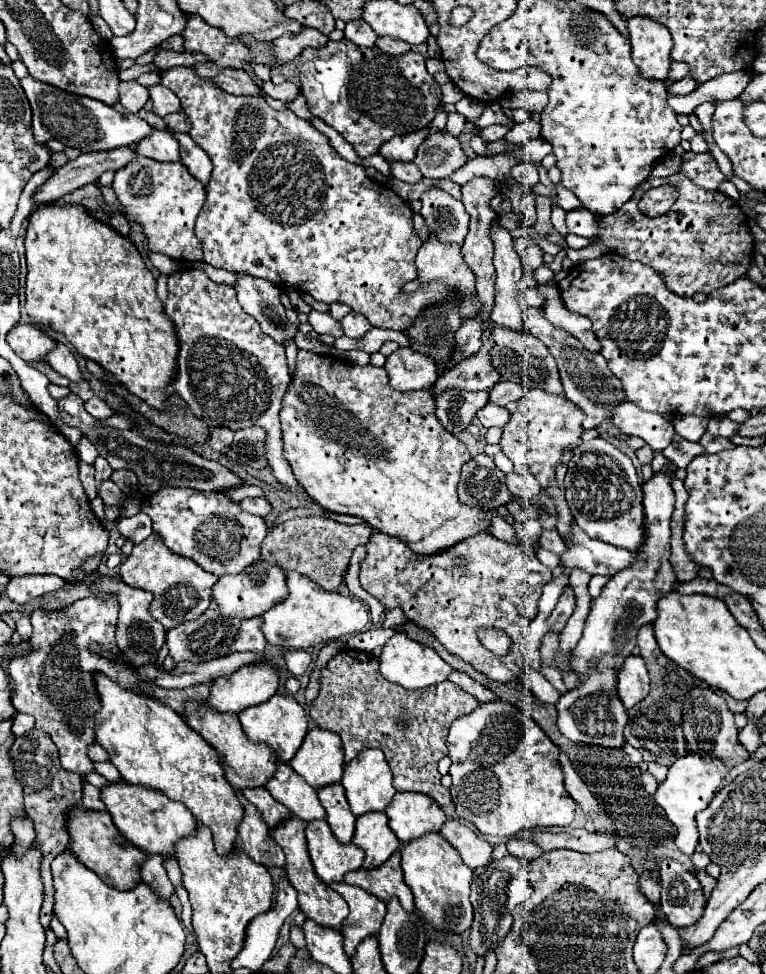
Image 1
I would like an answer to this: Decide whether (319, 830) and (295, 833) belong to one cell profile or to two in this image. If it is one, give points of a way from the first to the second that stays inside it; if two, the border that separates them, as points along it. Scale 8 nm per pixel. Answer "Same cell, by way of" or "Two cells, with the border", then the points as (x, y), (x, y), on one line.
Two cells, with the border (307, 823), (305, 834), (312, 865), (317, 876), (323, 882), (330, 885)

